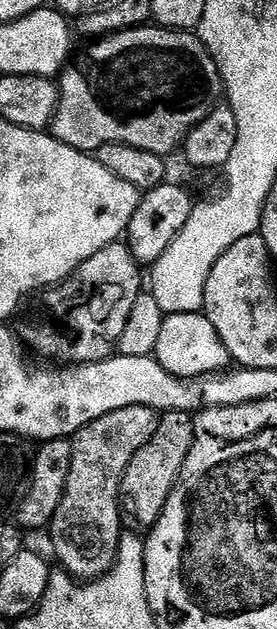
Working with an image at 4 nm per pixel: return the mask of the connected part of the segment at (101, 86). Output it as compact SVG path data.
M149 23L137 29L110 33L85 45L88 46L69 60L58 78L60 98L50 126L51 136L80 153L92 155L106 143L126 143L167 158L168 153L175 149L177 152L183 146L184 137L206 119L225 96L218 67L195 32L161 29Z

